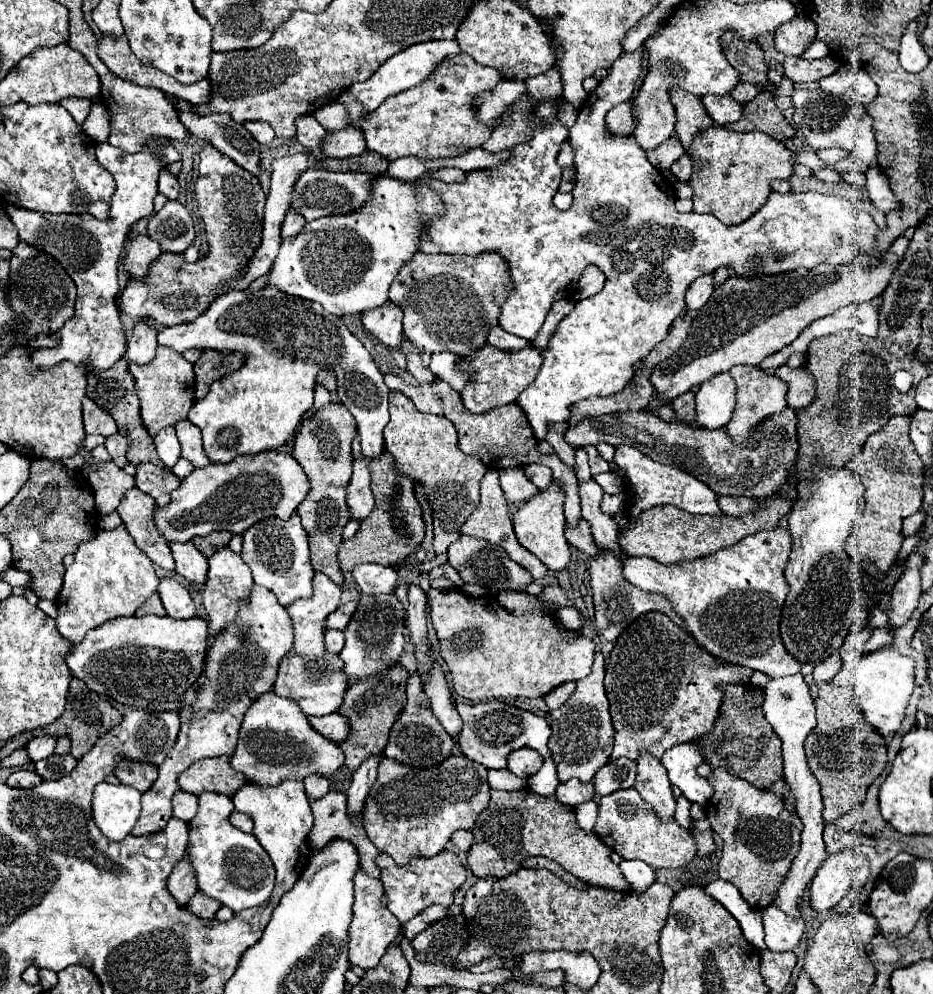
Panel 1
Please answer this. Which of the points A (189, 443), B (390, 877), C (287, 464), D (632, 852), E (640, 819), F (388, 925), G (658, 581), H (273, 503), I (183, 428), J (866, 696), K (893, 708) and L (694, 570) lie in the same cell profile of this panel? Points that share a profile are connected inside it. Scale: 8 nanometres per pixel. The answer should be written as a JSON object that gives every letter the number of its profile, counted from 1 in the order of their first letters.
{"A":1,"B":2,"C":3,"D":4,"E":4,"F":5,"G":6,"H":3,"I":1,"J":7,"K":7,"L":6}

